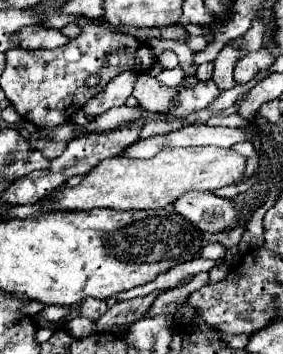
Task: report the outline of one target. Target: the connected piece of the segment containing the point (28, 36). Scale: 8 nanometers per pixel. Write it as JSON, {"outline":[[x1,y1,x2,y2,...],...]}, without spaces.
{"outline":[[27,26,17,32,19,48,21,50,47,50,47,48,57,48,65,44,69,38,65,38,59,30,53,28,43,28,43,26]]}

